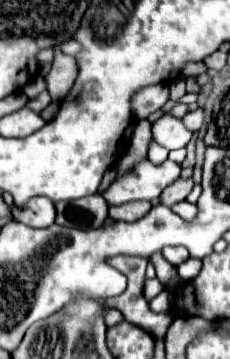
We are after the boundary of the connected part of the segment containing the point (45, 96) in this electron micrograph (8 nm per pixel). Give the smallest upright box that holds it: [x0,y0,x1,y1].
[27,91,51,113]

